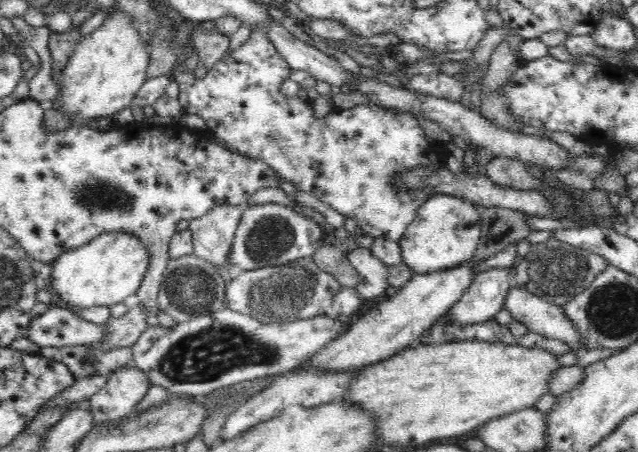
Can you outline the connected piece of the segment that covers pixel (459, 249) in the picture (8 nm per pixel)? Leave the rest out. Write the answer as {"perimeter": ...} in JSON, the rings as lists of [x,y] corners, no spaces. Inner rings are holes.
{"perimeter":[[[436,194],[426,199],[398,240],[402,262],[414,274],[427,274],[452,269],[470,260],[480,241],[480,214],[481,210],[471,201],[450,194]]]}

